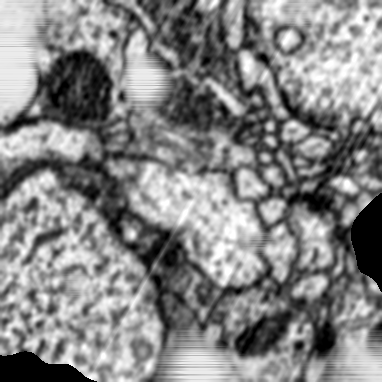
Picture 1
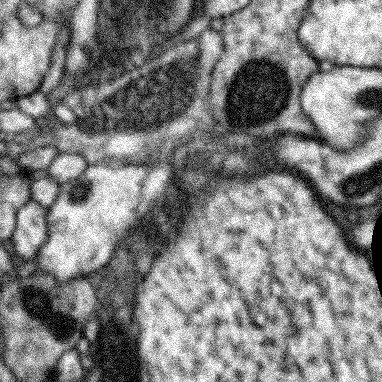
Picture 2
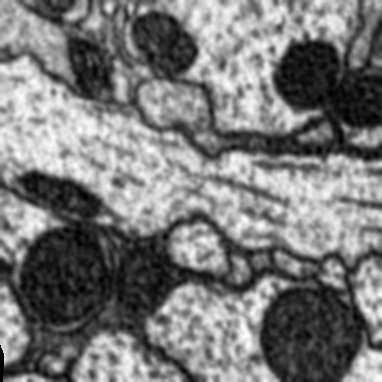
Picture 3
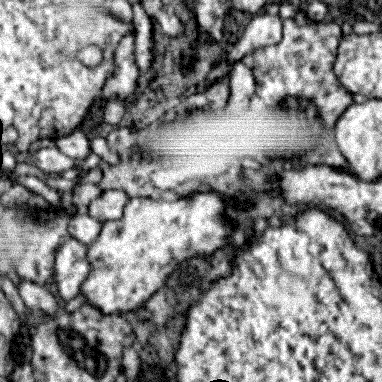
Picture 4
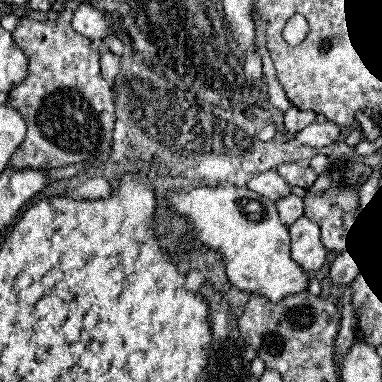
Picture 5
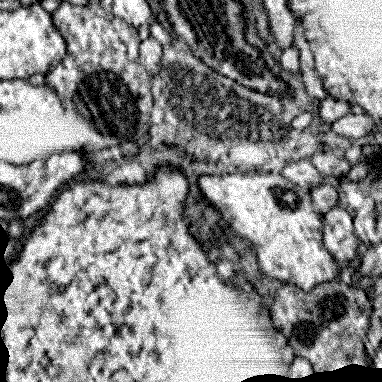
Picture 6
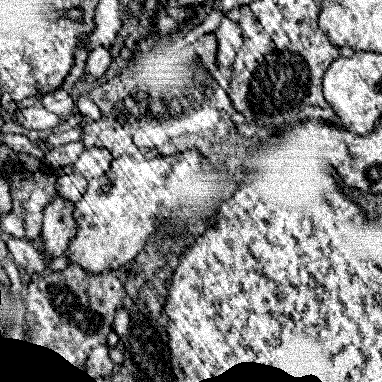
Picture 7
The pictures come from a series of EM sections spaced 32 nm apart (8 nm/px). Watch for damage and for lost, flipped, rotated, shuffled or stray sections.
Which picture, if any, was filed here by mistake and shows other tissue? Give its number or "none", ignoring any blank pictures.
3

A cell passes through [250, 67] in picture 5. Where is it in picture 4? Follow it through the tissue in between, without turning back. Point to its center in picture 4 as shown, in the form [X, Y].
[115, 111]

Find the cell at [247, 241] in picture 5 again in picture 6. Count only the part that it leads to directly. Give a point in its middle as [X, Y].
[286, 237]

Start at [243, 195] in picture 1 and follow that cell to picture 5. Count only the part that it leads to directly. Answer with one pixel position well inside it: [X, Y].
[268, 185]

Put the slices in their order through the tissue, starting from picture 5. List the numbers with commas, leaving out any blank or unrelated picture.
5, 6, 2, 7, 4, 1

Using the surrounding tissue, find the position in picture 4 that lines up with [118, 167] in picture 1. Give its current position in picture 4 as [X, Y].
[244, 204]

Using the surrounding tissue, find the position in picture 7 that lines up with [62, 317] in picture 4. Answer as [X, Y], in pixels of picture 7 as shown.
[52, 275]

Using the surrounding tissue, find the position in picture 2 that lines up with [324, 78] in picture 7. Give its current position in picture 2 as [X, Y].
[302, 91]

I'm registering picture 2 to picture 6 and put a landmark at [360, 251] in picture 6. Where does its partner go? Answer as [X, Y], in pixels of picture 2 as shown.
[8, 247]

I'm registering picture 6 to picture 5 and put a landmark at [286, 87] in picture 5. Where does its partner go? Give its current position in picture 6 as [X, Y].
[323, 76]

